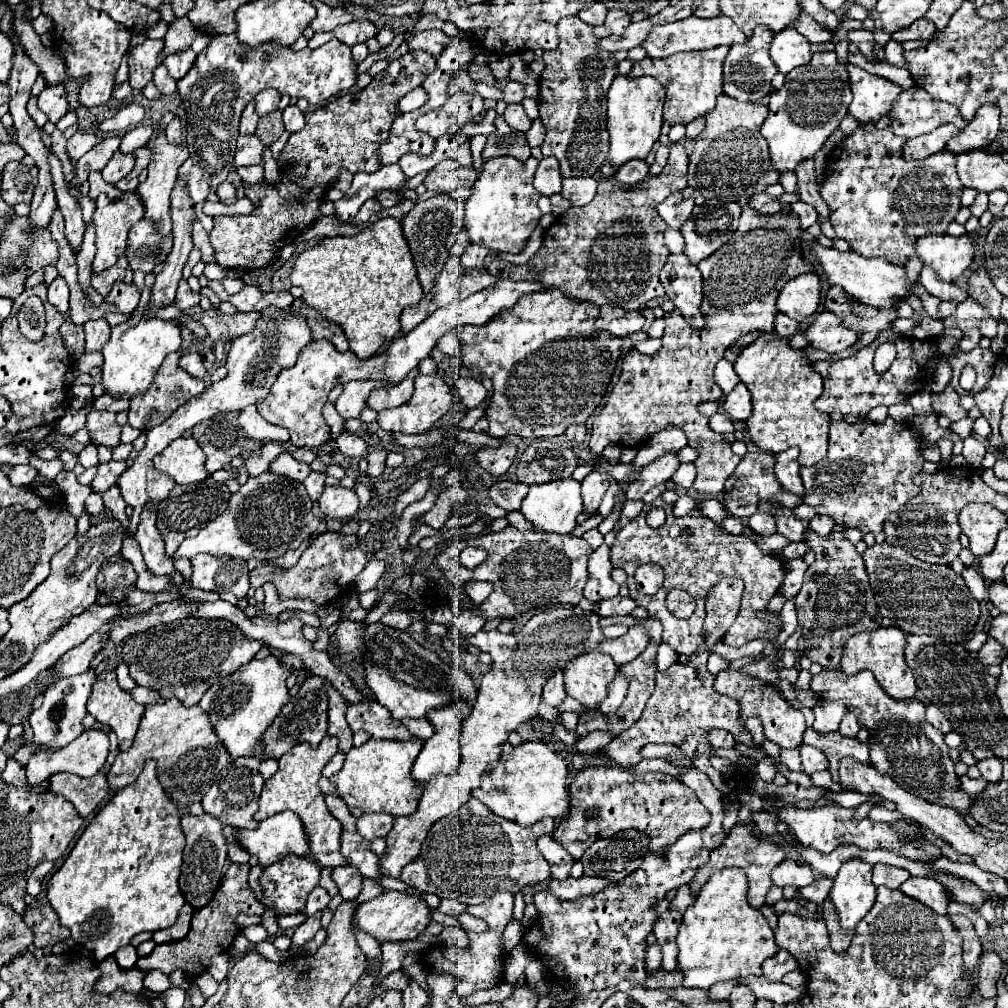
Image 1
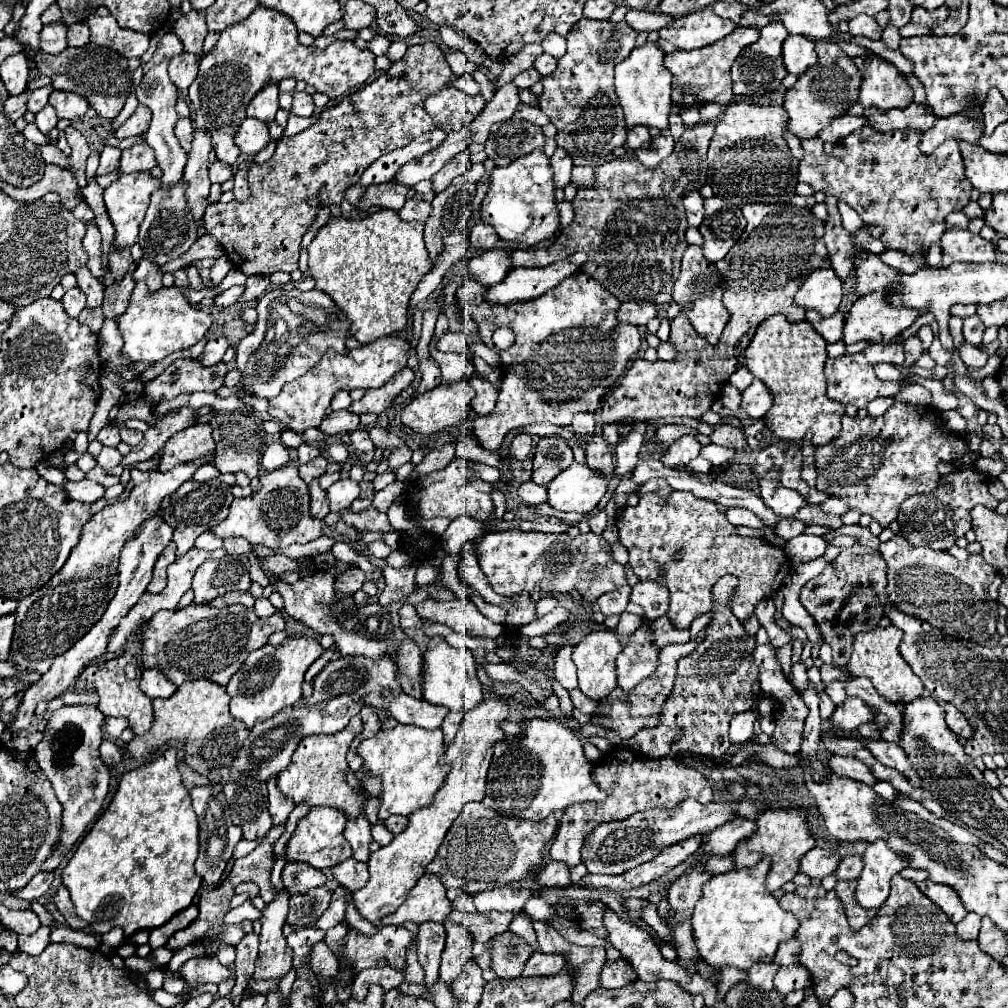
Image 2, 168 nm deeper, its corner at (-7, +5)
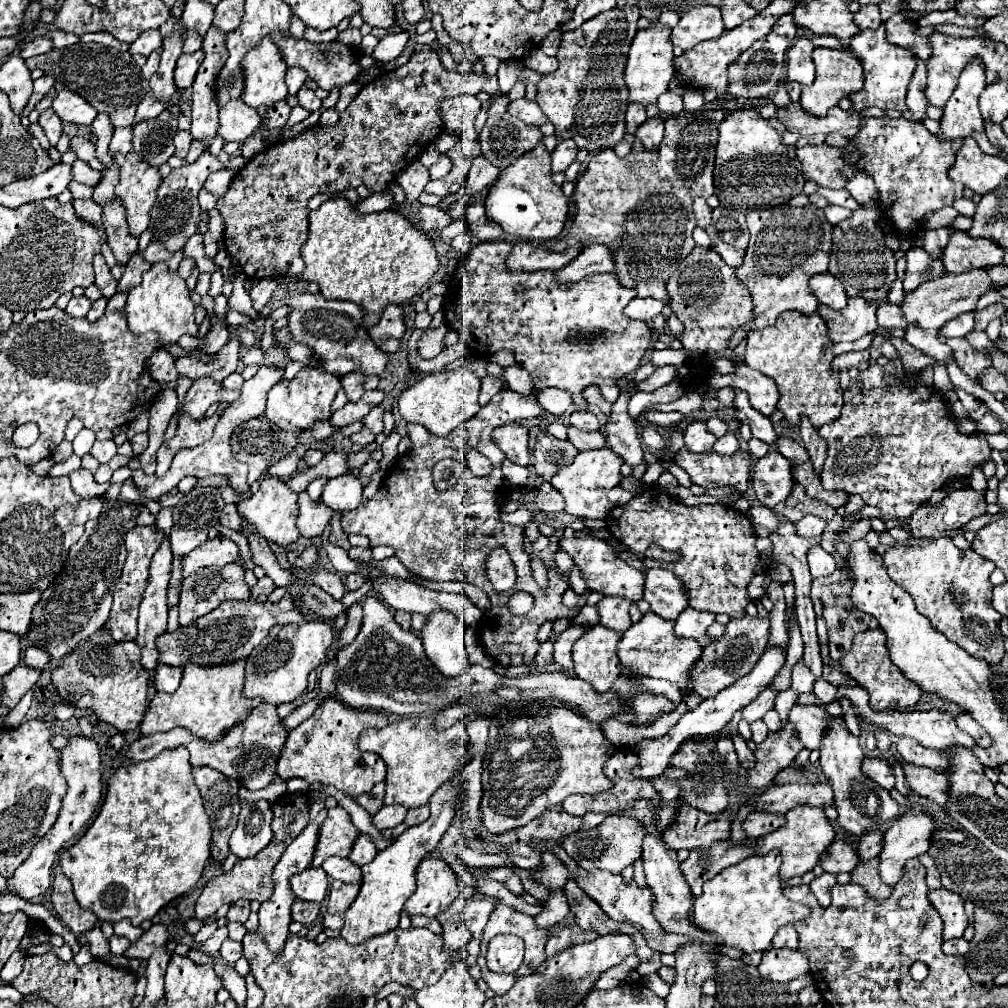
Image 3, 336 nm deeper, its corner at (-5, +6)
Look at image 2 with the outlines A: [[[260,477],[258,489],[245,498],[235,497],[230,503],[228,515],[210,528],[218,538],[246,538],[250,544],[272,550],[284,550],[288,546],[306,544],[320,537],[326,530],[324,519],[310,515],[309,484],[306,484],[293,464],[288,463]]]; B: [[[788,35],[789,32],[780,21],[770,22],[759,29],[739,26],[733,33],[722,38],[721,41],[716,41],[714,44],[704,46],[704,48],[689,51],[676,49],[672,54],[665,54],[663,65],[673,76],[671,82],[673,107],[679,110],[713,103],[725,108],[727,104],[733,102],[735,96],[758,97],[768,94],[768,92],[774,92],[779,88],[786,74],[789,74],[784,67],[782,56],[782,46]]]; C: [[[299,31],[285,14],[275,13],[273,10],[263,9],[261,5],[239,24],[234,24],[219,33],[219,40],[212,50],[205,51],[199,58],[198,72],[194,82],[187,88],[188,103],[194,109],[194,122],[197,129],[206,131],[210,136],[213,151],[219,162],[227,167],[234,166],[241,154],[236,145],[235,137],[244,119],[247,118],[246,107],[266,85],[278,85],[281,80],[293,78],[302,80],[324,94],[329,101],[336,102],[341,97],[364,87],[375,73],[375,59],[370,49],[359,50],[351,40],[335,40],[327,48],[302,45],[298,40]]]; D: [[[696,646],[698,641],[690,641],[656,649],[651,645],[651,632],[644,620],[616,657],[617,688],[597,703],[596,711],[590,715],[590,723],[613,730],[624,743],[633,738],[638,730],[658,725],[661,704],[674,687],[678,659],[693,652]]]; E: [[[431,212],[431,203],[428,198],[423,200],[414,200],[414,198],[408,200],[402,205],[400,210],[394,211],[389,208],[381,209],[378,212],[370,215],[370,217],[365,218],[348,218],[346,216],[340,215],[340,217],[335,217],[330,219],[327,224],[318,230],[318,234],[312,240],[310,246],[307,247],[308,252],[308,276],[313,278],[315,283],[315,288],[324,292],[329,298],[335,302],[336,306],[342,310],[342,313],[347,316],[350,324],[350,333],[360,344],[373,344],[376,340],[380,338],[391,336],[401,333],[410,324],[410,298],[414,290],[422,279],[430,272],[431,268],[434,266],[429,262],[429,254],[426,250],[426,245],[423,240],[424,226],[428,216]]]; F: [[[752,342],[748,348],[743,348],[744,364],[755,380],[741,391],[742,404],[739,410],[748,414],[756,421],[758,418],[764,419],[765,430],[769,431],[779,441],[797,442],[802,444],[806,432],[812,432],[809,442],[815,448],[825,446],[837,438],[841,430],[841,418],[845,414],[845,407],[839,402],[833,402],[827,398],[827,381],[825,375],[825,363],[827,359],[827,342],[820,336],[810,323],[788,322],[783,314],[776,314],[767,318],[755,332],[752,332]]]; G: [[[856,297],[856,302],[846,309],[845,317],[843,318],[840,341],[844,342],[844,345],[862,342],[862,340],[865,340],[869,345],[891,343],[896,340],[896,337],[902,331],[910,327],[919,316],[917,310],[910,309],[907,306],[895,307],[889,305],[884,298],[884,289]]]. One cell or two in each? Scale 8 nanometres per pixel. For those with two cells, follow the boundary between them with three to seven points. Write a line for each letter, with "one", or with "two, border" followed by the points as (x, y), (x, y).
A: one
B: two, border (759, 29), (758, 37), (737, 54), (730, 66), (732, 92), (735, 95)
C: one
D: two, border (659, 649), (657, 651), (656, 666), (652, 673), (644, 677), (626, 693), (616, 688)
E: two, border (397, 211), (405, 220), (417, 220), (422, 225)
F: two, border (755, 379), (759, 379), (762, 382), (772, 398), (771, 405), (763, 417)
G: one

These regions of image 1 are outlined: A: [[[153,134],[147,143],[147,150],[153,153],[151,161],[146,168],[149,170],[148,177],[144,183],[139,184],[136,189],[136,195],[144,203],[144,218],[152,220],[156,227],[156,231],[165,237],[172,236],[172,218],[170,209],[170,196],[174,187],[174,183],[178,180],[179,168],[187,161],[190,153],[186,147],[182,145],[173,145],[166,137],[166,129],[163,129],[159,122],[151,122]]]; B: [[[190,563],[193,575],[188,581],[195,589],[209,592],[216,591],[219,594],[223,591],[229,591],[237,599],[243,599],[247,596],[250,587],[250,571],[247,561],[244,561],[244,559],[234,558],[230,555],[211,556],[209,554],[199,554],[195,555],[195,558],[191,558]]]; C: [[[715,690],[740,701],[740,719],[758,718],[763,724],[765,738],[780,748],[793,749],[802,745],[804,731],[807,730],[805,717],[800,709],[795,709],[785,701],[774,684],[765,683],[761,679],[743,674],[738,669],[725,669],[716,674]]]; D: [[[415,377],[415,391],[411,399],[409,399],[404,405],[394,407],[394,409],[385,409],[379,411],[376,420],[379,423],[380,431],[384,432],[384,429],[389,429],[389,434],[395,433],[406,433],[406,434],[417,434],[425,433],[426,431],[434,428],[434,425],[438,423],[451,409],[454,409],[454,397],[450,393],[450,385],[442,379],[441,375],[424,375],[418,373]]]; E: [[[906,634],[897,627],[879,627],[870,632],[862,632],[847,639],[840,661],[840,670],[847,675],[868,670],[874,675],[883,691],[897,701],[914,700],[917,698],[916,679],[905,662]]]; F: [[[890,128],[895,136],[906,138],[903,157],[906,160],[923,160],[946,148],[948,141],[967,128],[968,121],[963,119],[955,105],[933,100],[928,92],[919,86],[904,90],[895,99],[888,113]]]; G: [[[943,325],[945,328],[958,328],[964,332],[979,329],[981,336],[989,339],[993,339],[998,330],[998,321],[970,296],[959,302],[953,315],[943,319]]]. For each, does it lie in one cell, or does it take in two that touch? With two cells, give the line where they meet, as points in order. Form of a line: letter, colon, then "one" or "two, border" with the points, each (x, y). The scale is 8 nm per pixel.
A: one
B: one
C: one
D: one
E: one
F: two, border (960, 130), (951, 123), (945, 123), (929, 133), (910, 137), (906, 140)
G: one

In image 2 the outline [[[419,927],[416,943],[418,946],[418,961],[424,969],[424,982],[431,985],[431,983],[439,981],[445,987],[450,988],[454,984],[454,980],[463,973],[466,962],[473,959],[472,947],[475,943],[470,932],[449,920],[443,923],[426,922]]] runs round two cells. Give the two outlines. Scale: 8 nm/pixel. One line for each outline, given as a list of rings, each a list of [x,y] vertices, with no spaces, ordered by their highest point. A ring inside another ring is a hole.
[[[449,920],[443,923],[447,934],[446,945],[441,956],[439,982],[450,988],[454,980],[463,973],[466,962],[473,959],[472,947],[475,943],[466,928]]]
[[[426,922],[419,927],[416,936],[418,961],[424,969],[424,982],[431,985],[439,981],[439,968],[447,932],[444,923]]]

